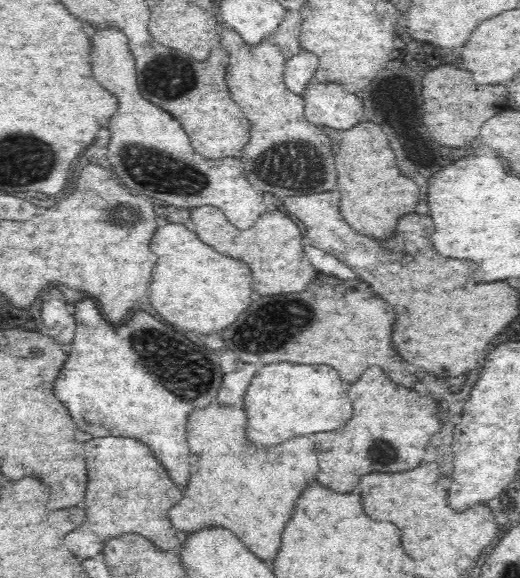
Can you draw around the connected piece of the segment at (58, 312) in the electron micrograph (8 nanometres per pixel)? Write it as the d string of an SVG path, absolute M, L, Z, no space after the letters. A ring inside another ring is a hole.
M52 289L42 303L42 319L48 327L48 335L58 343L72 343L77 323L75 317L68 311L68 301L58 289Z

